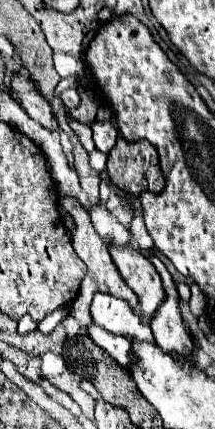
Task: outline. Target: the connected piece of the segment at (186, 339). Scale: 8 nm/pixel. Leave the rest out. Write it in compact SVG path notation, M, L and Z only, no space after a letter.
M153 254L149 260L157 268L163 280L165 288L165 302L157 312L151 316L151 330L157 346L161 346L165 352L175 352L181 356L189 356L191 360L191 336L187 332L187 326L183 324L181 312L179 312L179 294L177 294L177 284L171 278L169 270L165 264Z

